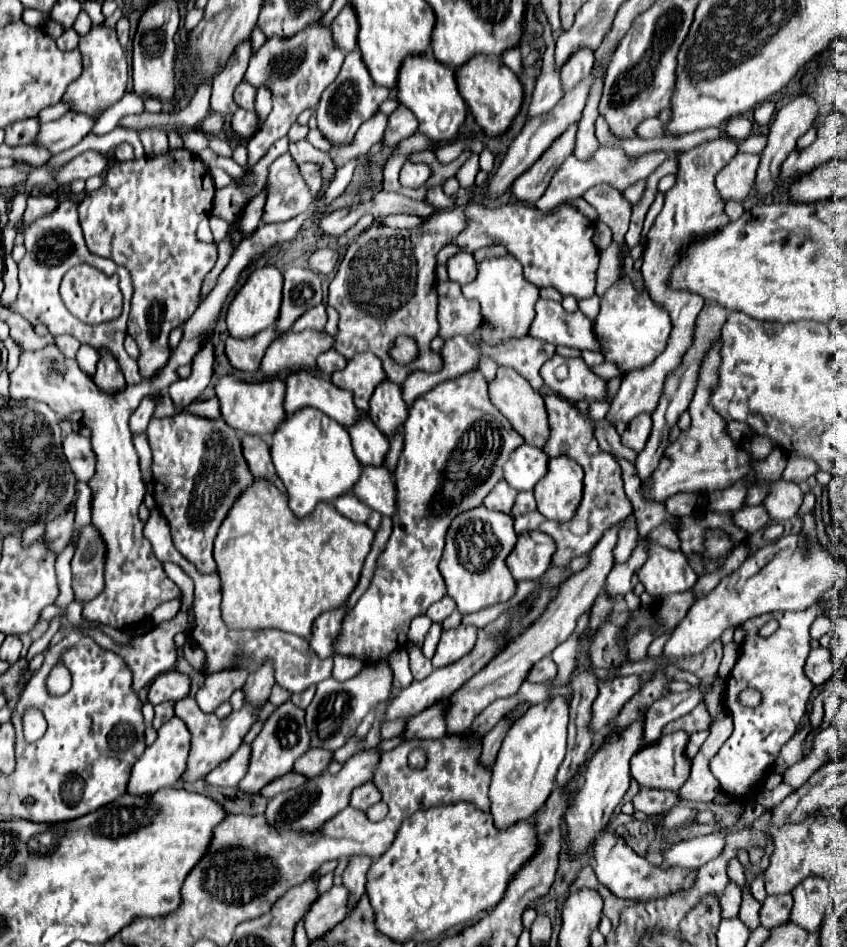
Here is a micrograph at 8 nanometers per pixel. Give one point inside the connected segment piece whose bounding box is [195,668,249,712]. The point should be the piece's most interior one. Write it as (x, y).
(218, 687)

